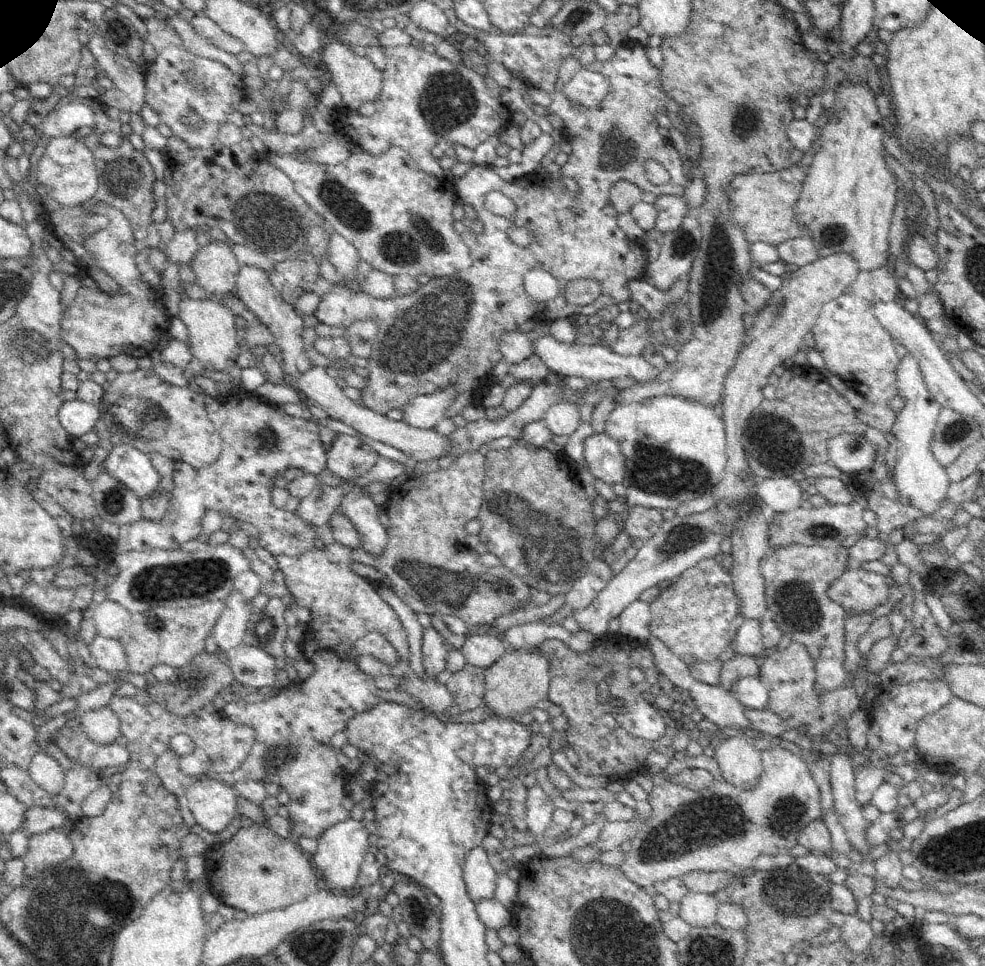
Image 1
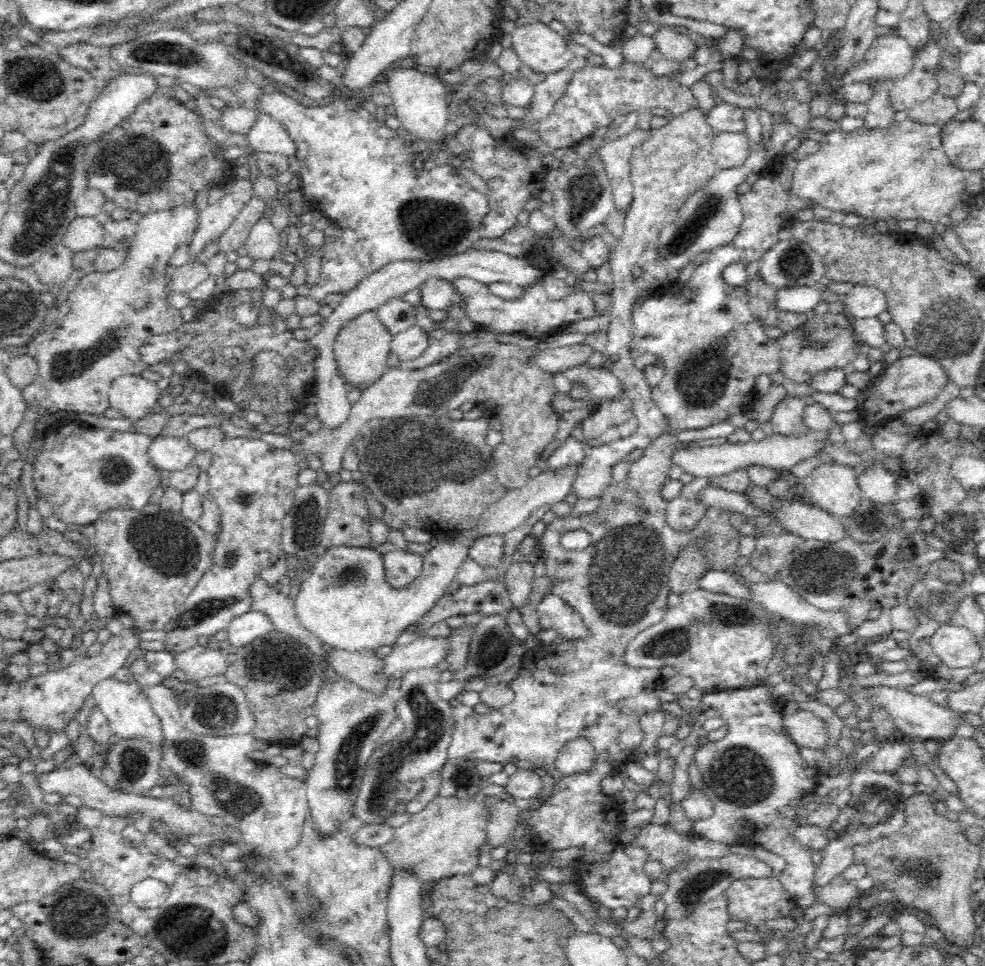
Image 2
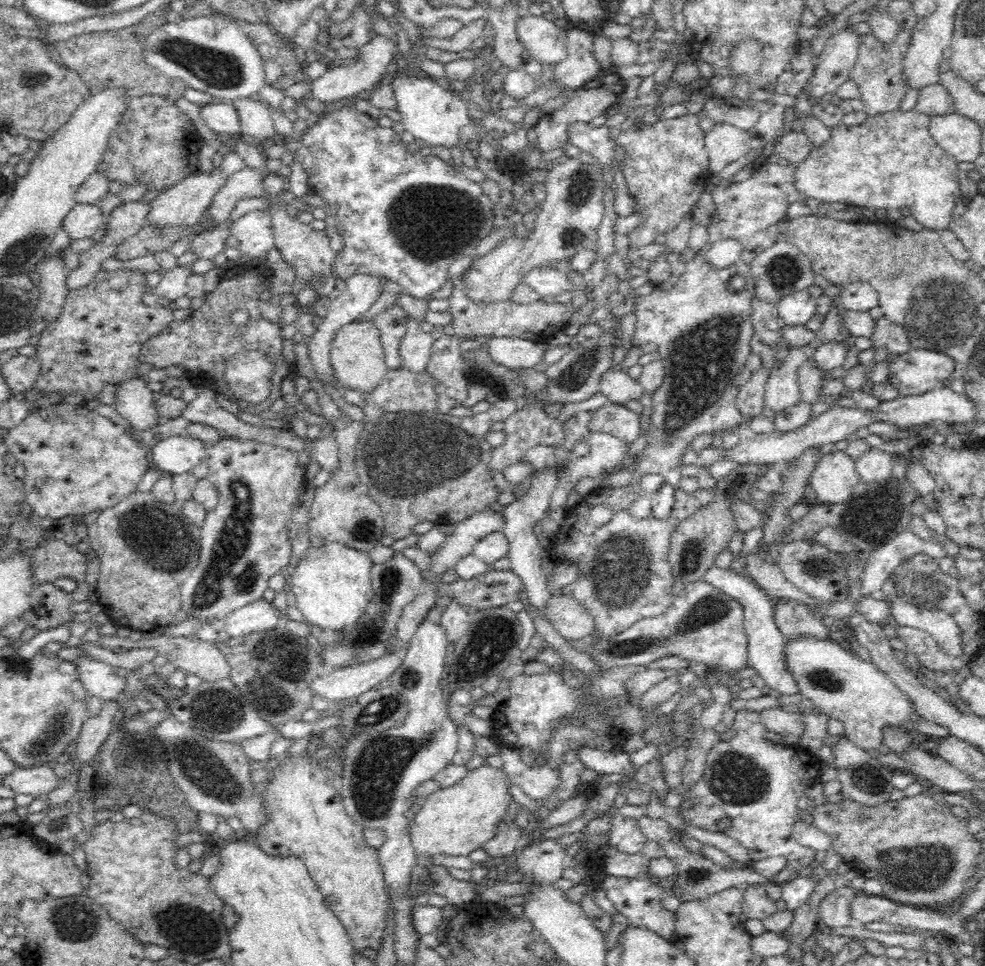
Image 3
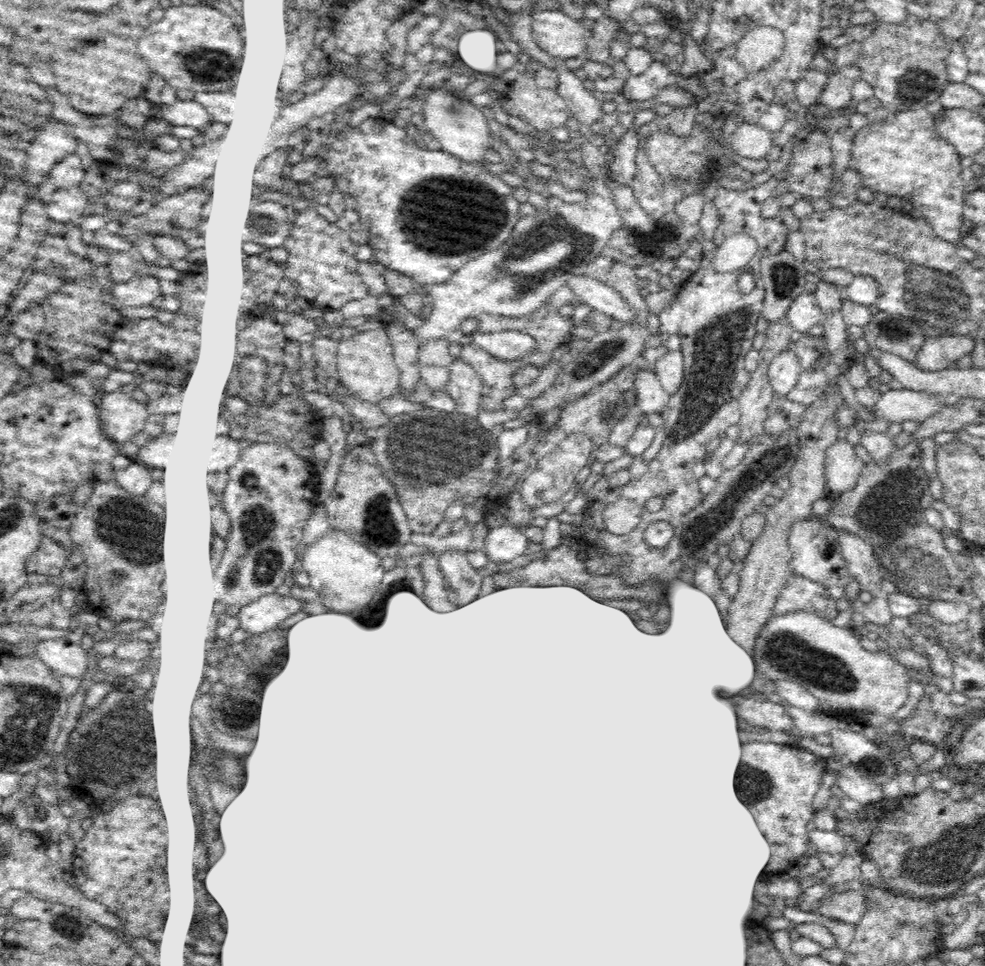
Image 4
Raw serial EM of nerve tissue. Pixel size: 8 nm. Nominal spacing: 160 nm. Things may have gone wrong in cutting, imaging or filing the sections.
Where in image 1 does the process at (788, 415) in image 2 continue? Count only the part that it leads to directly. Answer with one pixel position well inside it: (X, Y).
(211, 324)

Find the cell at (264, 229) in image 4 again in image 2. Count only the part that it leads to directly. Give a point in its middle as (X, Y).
(264, 242)

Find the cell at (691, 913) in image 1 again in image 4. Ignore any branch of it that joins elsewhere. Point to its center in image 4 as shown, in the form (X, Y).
(67, 205)

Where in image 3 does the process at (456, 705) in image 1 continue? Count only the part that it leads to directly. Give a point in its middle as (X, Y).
(393, 323)

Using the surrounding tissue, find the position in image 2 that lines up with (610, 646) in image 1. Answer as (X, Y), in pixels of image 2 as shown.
(304, 413)

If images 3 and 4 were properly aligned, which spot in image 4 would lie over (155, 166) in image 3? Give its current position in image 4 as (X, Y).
(135, 164)

